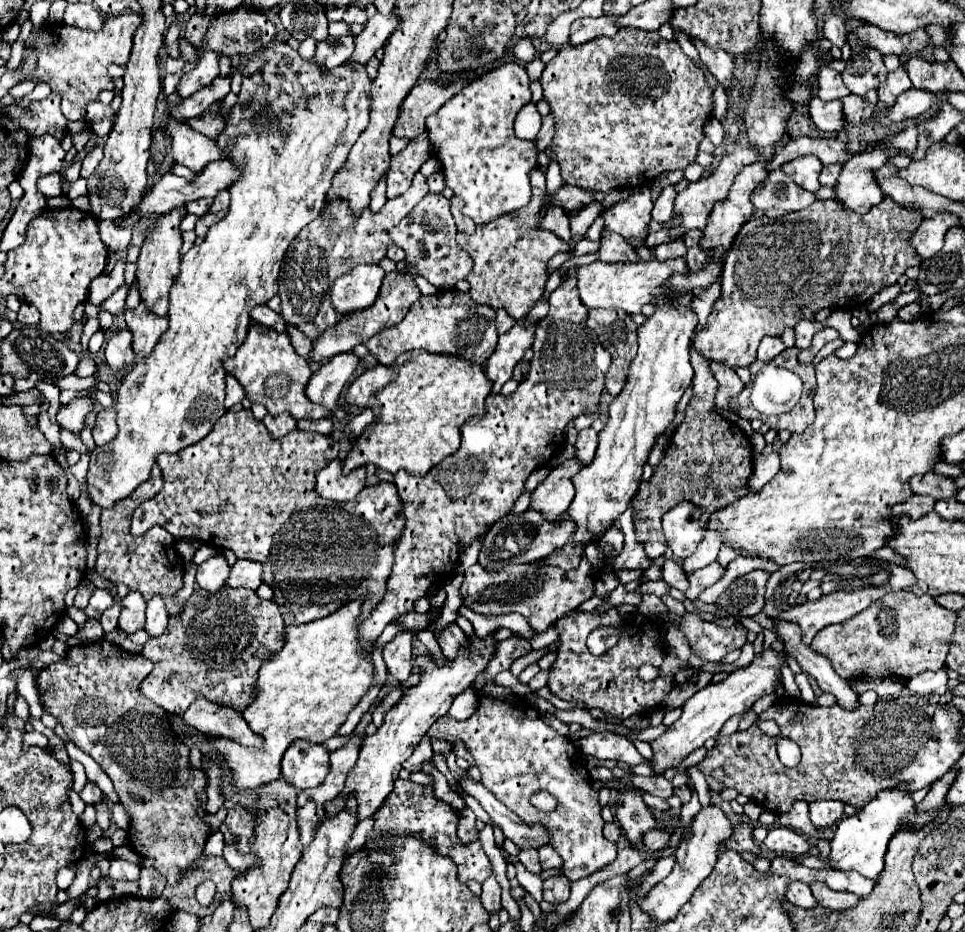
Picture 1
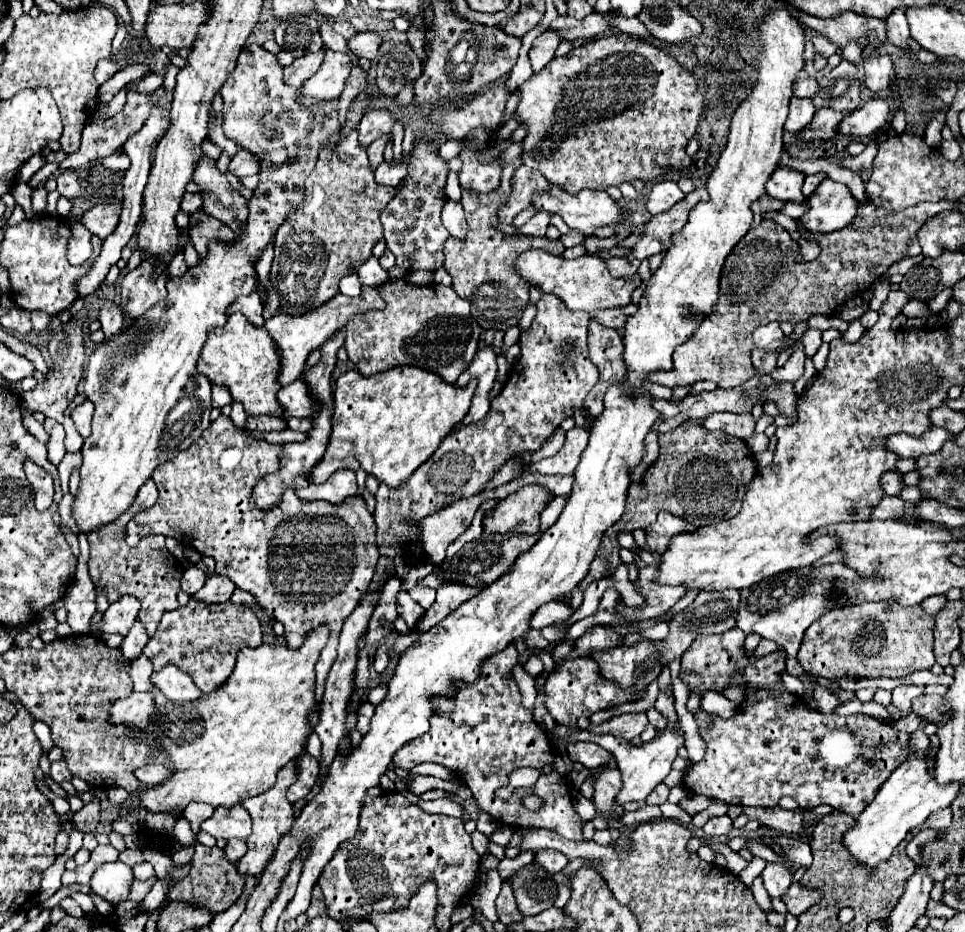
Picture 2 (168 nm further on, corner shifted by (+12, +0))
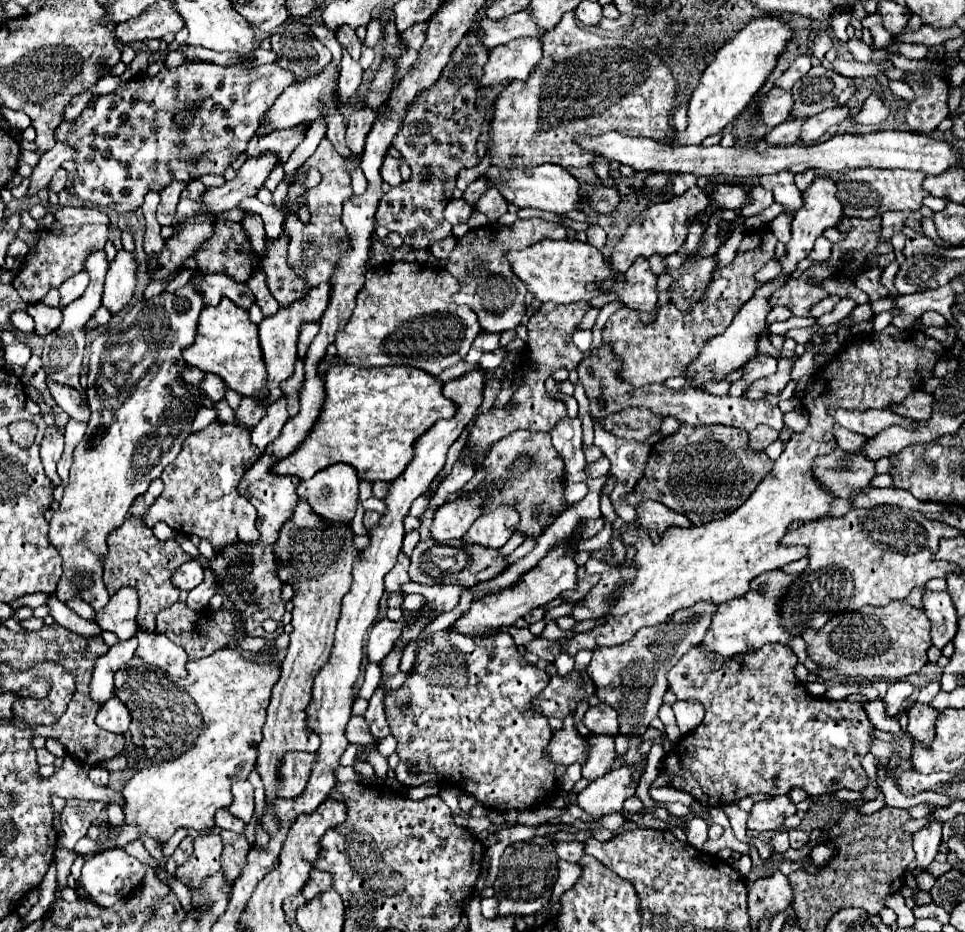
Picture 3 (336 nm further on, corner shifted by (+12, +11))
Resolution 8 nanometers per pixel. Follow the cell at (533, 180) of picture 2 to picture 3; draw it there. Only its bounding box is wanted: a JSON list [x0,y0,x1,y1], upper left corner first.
[474,188,508,224]

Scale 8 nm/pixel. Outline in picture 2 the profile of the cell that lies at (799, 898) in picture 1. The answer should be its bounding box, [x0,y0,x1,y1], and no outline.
[762,863,792,897]

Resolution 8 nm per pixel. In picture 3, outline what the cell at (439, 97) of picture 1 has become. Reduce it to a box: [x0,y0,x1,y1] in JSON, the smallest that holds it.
[346,108,376,154]

